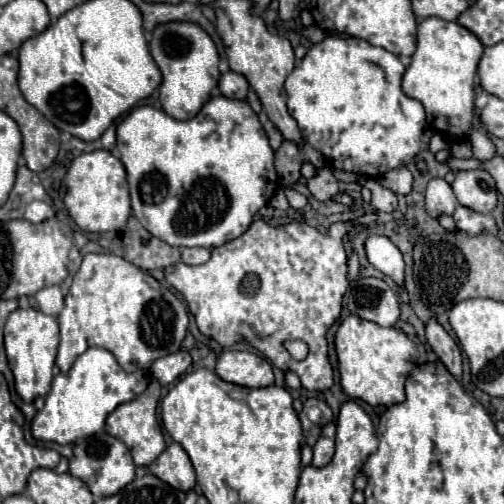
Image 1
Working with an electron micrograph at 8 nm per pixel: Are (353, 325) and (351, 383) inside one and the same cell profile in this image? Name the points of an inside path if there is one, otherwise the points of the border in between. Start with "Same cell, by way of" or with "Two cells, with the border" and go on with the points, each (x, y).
Same cell, by way of (346, 325), (349, 355), (345, 375)

